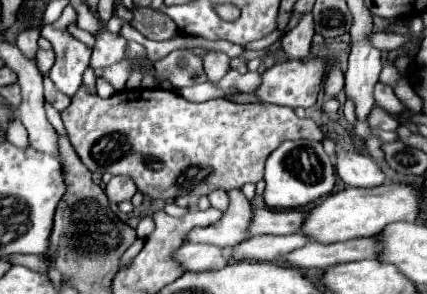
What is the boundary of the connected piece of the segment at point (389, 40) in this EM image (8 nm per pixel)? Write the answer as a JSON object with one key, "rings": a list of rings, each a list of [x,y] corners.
{"rings":[[[372,33],[370,35],[372,39],[372,45],[376,49],[386,49],[386,51],[392,51],[392,49],[398,49],[402,43],[406,43],[404,35],[390,35],[390,33]]]}

